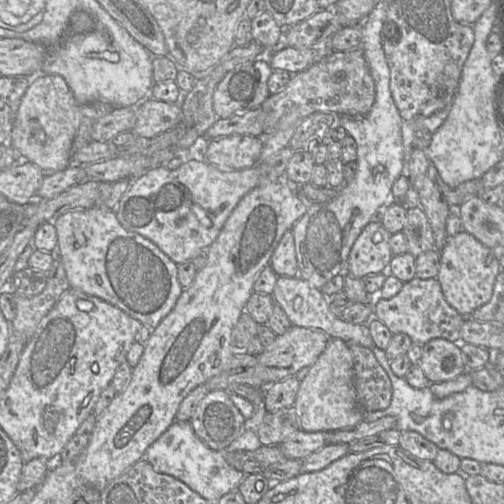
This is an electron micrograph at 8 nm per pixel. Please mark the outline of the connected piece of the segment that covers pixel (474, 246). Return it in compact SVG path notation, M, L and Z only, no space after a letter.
M463 230L447 237L440 251L440 270L437 279L448 304L459 314L469 318L477 308L490 301L496 277L501 270L493 249L484 246L473 235Z

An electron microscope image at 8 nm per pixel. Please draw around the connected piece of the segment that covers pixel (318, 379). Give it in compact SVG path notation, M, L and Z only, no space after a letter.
M339 338L329 339L323 353L301 381L293 406L300 420L300 429L308 432L333 432L363 421L364 412L358 405L354 385L353 357L346 342Z

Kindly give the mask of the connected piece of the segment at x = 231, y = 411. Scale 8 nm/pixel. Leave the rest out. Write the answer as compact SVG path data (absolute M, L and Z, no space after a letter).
M227 390L209 391L195 409L190 423L196 435L212 450L230 445L246 428L246 419Z

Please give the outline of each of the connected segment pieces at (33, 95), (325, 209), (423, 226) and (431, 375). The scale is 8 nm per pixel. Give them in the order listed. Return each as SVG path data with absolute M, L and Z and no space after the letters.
M37 74L31 77L13 123L9 141L21 161L29 161L40 167L45 174L66 169L72 163L72 144L79 125L79 104L73 92L60 75Z
M380 1L370 12L370 14L367 16L367 18L362 23L362 51L364 53L365 59L367 61L371 76L375 83L375 101L371 108L371 110L363 117L351 117L351 116L338 116L337 124L338 126L342 126L345 128L347 133L354 138L354 140L357 143L357 173L355 179L351 183L346 183L342 187L333 187L337 189L337 195L330 201L325 203L307 203L308 209L306 213L295 223L295 225L292 227L292 232L294 236L294 243L295 243L295 252L296 252L296 259L297 259L297 266L298 271L296 273L295 278L301 278L308 282L308 284L315 288L315 289L321 289L326 283L328 283L333 277L337 275L342 275L343 277L348 274L347 270L347 261L350 254L350 251L356 242L357 238L365 228L365 226L370 223L373 219L379 219L380 220L380 214L382 213L383 209L387 207L388 205L394 203L394 198L392 196L392 186L394 182L401 176L404 175L407 178L409 178L409 163L404 163L404 148L402 145L402 124L403 119L400 116L400 113L398 111L398 108L396 107L394 100L391 95L390 91L390 69L385 57L385 53L382 47L381 43L381 28L384 22L384 19L386 17L386 12L389 7L389 4L386 1Z
M418 204L407 206L406 223L402 232L407 239L408 252L414 257L435 249L432 228L426 214Z
M432 339L422 347L418 365L431 383L452 380L467 371L460 343Z

